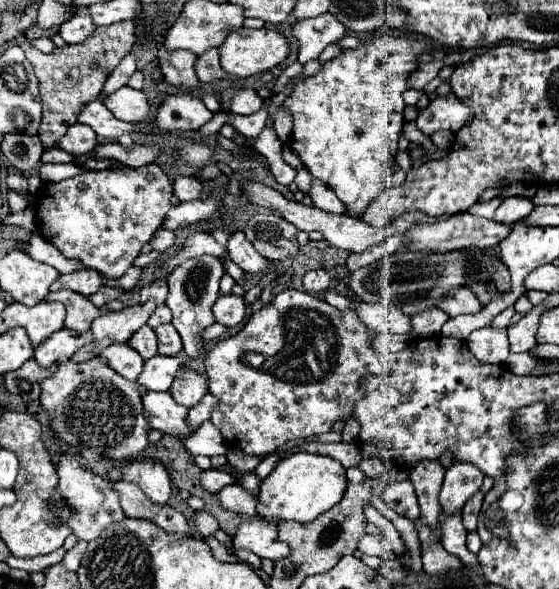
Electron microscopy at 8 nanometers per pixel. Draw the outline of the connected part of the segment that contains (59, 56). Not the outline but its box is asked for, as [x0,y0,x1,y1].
[24,20,136,148]

